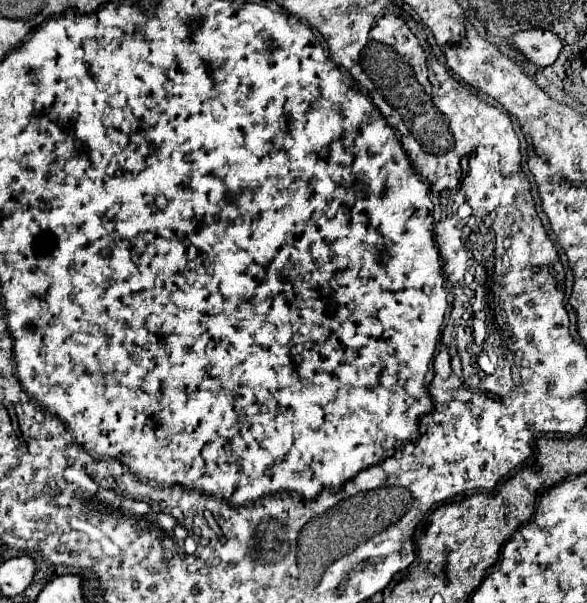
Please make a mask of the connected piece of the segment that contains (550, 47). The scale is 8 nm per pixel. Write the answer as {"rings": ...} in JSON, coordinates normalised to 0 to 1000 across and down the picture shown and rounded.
{"rings":[[[925,48],[884,51],[871,61],[871,75],[881,85],[888,85],[898,95],[898,101],[911,104],[918,114],[935,111],[949,98],[959,78],[959,71],[945,55],[925,51]]]}

